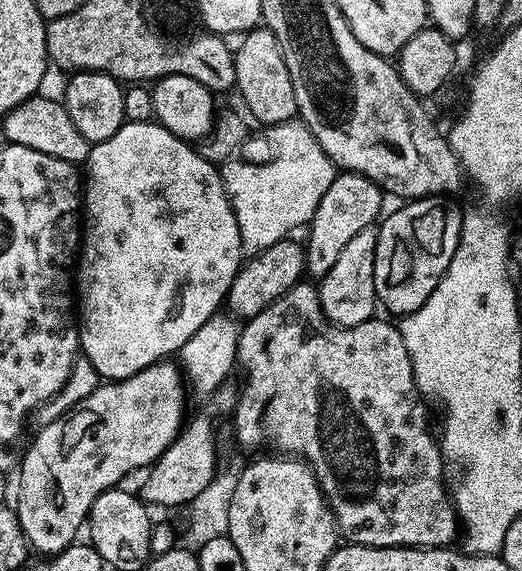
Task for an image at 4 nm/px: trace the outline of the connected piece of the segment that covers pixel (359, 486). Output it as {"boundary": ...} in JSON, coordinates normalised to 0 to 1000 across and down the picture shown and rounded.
{"boundary":[[[575,494],[563,497],[546,517],[531,522],[500,550],[464,569],[458,583],[456,643],[473,650],[473,674],[464,674],[458,706],[450,711],[446,737],[450,736],[450,771],[466,785],[504,785],[525,788],[534,795],[548,795],[571,802],[596,818],[603,828],[611,856],[642,902],[642,923],[649,926],[651,940],[674,953],[697,953],[709,960],[845,960],[874,951],[883,932],[883,912],[872,895],[860,855],[849,849],[849,820],[852,807],[845,790],[843,772],[826,758],[826,743],[818,737],[818,715],[812,695],[803,692],[803,680],[795,673],[791,641],[784,627],[784,613],[776,613],[776,599],[768,592],[762,573],[741,560],[713,557],[692,564],[674,574],[653,574],[636,567],[619,552],[619,538],[611,534],[611,508],[602,496]]]}

